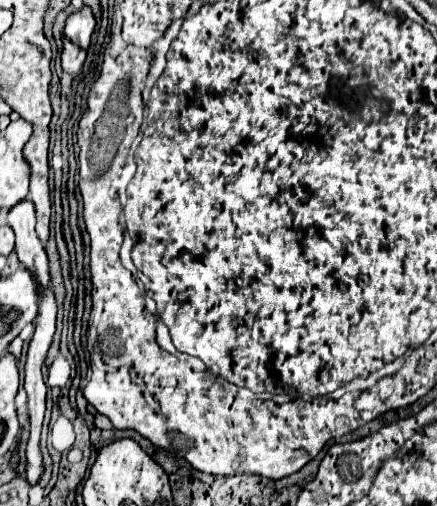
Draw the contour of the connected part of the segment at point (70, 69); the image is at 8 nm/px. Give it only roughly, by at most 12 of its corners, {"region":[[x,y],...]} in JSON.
{"region":[[62,34],[62,70],[78,76],[86,52]]}

